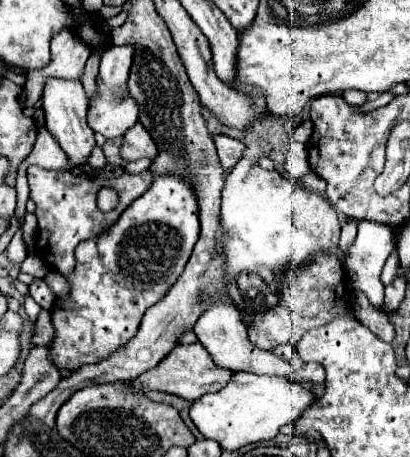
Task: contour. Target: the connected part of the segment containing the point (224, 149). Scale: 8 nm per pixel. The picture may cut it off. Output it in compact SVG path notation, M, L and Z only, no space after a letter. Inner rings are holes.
M214 135L214 143L216 143L216 151L218 151L222 169L230 171L238 163L238 159L244 151L244 143L238 139L232 139L228 135Z

